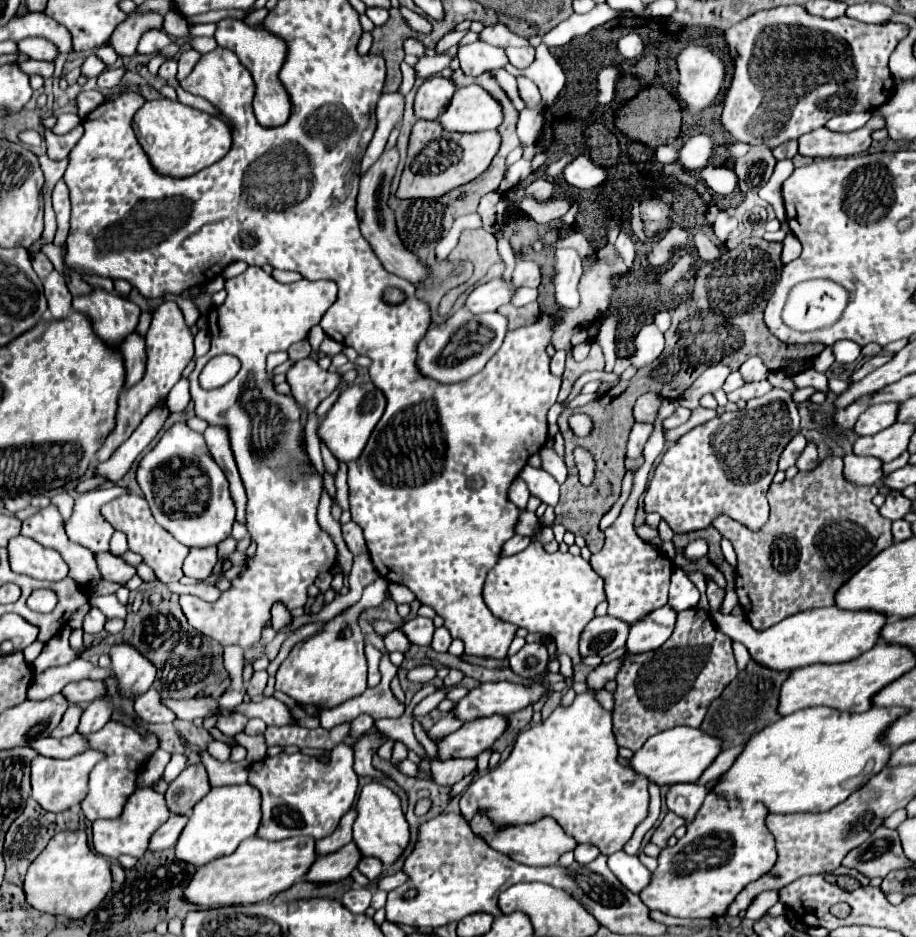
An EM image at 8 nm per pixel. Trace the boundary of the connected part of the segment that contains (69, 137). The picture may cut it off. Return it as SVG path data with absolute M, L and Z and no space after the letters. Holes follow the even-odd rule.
M82 124L76 126L70 132L62 135L51 133L52 131L44 127L45 141L47 143L47 156L54 161L62 160L68 157L76 143L84 133ZM51 146L51 147L50 147Z

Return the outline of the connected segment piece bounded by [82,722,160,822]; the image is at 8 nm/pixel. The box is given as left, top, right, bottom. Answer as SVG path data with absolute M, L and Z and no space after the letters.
M108 722L102 730L86 736L88 748L100 750L104 754L104 760L100 760L92 772L90 772L90 784L88 784L88 796L82 800L82 812L84 816L94 822L98 818L120 818L120 812L124 810L124 804L132 792L138 790L136 778L140 770L144 768L144 762L150 754L154 754L160 746L160 740L156 734L138 734L136 730L124 726L122 722Z

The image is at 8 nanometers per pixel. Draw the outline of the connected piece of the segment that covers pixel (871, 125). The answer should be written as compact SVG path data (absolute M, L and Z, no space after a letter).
M872 116L866 126L854 132L832 132L828 128L818 128L798 138L802 156L820 156L820 158L846 158L862 154L872 144L872 130L884 128L880 116Z

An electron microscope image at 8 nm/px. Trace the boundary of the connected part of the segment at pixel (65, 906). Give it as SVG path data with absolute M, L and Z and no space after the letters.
M64 830L52 836L44 852L30 864L24 882L24 892L32 908L54 916L66 916L72 920L84 918L88 912L92 912L106 898L110 888L112 888L110 864L104 856L94 854L90 850L84 830L78 832Z

